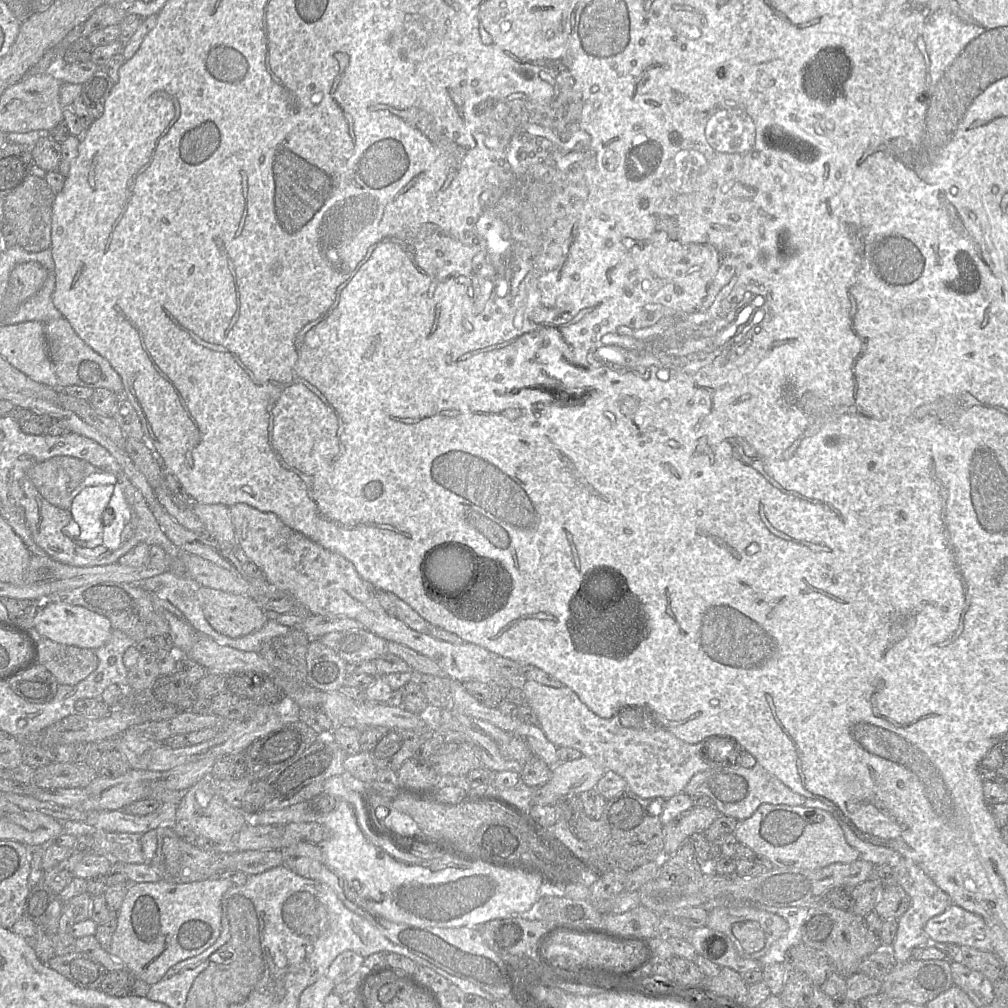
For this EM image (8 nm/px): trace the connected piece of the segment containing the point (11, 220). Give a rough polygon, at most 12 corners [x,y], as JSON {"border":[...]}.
{"border":[[29,175],[4,197],[16,245],[51,247],[55,195]]}

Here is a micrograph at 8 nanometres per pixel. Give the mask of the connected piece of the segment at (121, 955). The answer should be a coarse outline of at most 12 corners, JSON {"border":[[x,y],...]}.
{"border":[[220,877],[129,884],[109,953],[157,983],[222,928]]}

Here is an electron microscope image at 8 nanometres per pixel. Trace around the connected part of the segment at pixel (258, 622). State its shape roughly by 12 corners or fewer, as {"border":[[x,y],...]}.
{"border":[[201,586],[211,627],[230,638],[268,620],[248,596]]}

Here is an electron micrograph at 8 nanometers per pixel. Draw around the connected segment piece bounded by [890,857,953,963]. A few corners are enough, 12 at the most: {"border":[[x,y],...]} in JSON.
{"border":[[906,858],[893,864],[910,897],[890,952],[896,962],[928,946],[926,923],[953,902]]}

